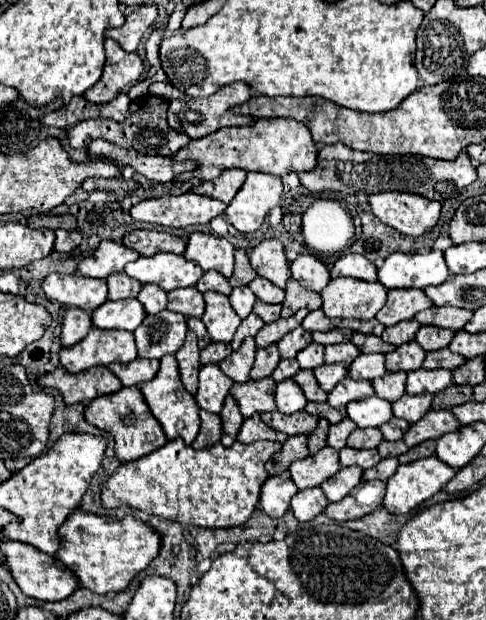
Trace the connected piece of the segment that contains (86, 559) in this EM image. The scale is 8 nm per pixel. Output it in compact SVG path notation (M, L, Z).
M76 510L70 514L70 518L62 524L60 528L60 536L62 536L62 548L58 550L58 560L62 564L66 564L80 580L80 586L96 592L96 594L108 594L108 592L122 592L126 590L132 580L150 566L150 562L158 556L160 552L160 544L162 544L162 538L160 534L146 522L134 518L132 514L126 514L122 518L118 516L98 516L98 514L88 514L88 512L82 512L82 510Z

